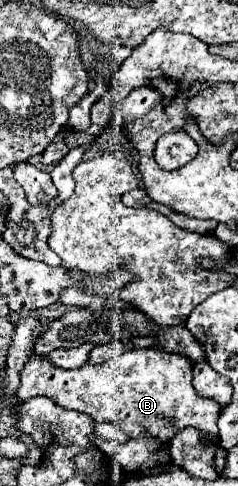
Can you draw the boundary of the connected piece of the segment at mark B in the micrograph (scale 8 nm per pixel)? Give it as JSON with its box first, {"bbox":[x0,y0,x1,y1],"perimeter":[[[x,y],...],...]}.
{"bbox":[17,350,219,444],"perimeter":[[[125,350],[119,358],[103,364],[83,364],[75,370],[53,366],[47,356],[33,356],[21,370],[21,386],[17,388],[19,402],[27,398],[47,396],[55,404],[89,414],[99,422],[113,422],[121,430],[135,428],[133,438],[151,434],[167,444],[181,426],[195,426],[205,436],[217,438],[219,404],[209,398],[199,398],[193,384],[193,364],[181,354],[163,350]]]}

